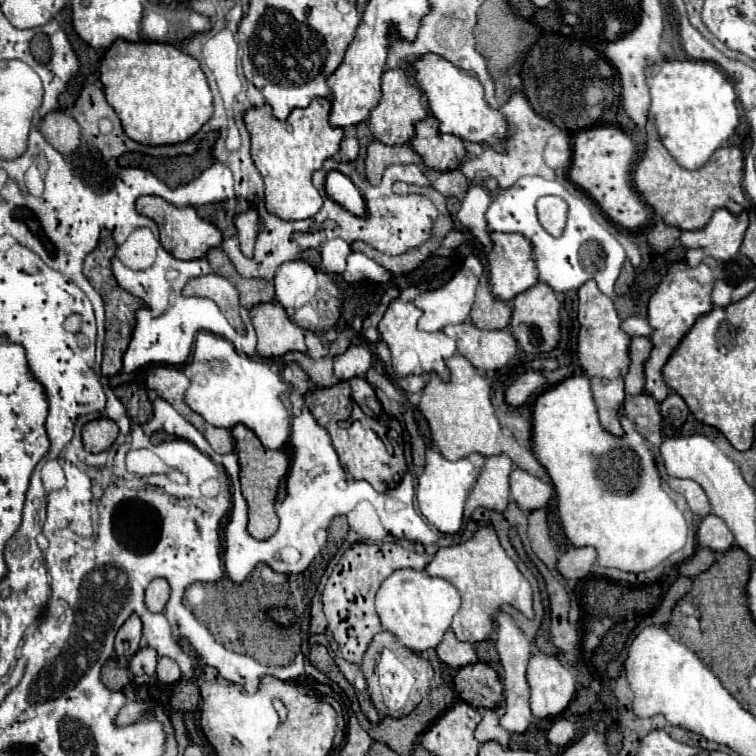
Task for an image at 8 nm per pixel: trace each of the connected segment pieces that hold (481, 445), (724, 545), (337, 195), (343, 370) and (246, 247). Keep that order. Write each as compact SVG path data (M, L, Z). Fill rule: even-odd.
M453 355L447 361L447 367L451 369L451 381L443 383L433 373L429 383L423 389L421 403L419 403L421 413L429 421L433 443L439 447L443 457L455 461L455 459L463 459L471 453L481 453L487 457L503 453L503 455L511 457L519 469L523 469L523 471L527 471L539 479L545 479L547 471L537 461L533 451L529 447L521 447L515 441L515 437L505 435L501 431L499 421L495 417L495 411L493 411L493 403L491 403L491 381L487 377L479 375L477 369L461 355Z
M707 515L699 525L697 543L699 543L699 547L707 547L711 551L725 553L727 549L733 547L733 535L727 529L723 519L719 519L715 515Z
M331 171L325 181L325 193L329 199L339 203L353 215L359 215L359 217L365 215L365 201L361 197L361 191L353 185L353 181L347 175L339 171Z
M351 345L343 355L335 357L335 377L339 381L365 377L371 369L371 351L361 345Z
M255 207L247 209L245 213L241 213L235 219L235 227L237 227L239 241L241 241L241 251L243 251L243 255L247 255L251 259L253 247L255 247L255 239L259 235L259 215L257 215Z

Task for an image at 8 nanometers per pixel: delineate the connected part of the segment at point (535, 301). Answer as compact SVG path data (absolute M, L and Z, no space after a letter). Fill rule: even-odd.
M539 281L531 289L519 293L513 301L513 319L511 319L511 333L519 341L519 347L531 357L549 355L561 341L561 319L559 319L559 299L547 283Z

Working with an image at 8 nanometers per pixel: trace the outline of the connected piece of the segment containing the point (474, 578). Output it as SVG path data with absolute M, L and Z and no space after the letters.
M489 525L479 527L475 531L475 535L465 543L459 543L453 547L441 547L435 553L433 561L425 567L425 573L431 577L447 579L461 593L463 605L451 623L451 629L455 631L459 641L465 641L465 643L485 641L493 631L495 615L497 615L499 607L505 603L519 609L527 619L535 617L531 585L521 575L521 571L517 569L513 559L509 559L505 549L499 545L499 539L497 539L493 527L489 527Z

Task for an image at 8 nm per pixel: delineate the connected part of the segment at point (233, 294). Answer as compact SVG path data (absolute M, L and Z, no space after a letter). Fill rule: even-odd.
M203 275L203 277L195 277L191 279L185 289L183 295L197 295L197 297L207 297L213 299L219 309L225 313L227 321L235 327L235 331L245 333L245 325L239 317L239 295L237 289L231 281L227 281L221 275Z

